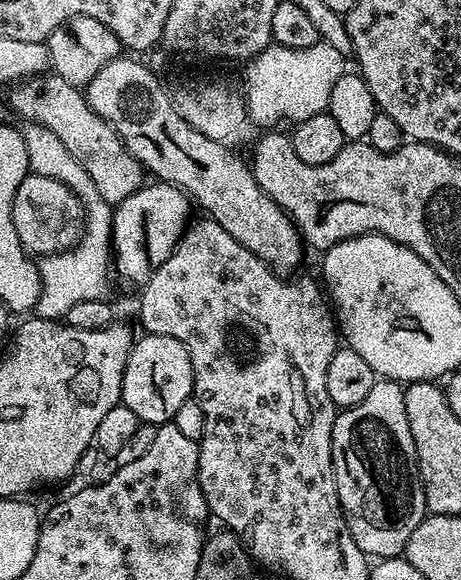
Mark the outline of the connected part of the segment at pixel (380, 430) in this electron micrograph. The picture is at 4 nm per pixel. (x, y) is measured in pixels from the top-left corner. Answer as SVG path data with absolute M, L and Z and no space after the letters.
M377 378L370 393L366 393L358 405L343 408L337 414L332 430L332 468L338 485L338 501L358 549L377 560L399 556L406 541L410 541L410 533L418 529L428 511L420 470L416 464L414 437L410 437L410 421L406 421L406 401L401 384L393 379Z

